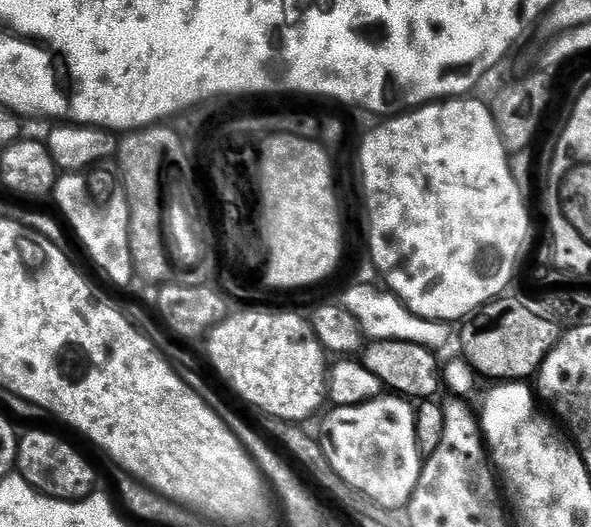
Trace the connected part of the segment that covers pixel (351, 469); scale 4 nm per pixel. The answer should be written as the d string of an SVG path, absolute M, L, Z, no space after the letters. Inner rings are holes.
M383 396L359 406L334 406L331 411L322 422L320 443L336 475L386 509L409 507L424 465L416 448L415 407L405 397Z

